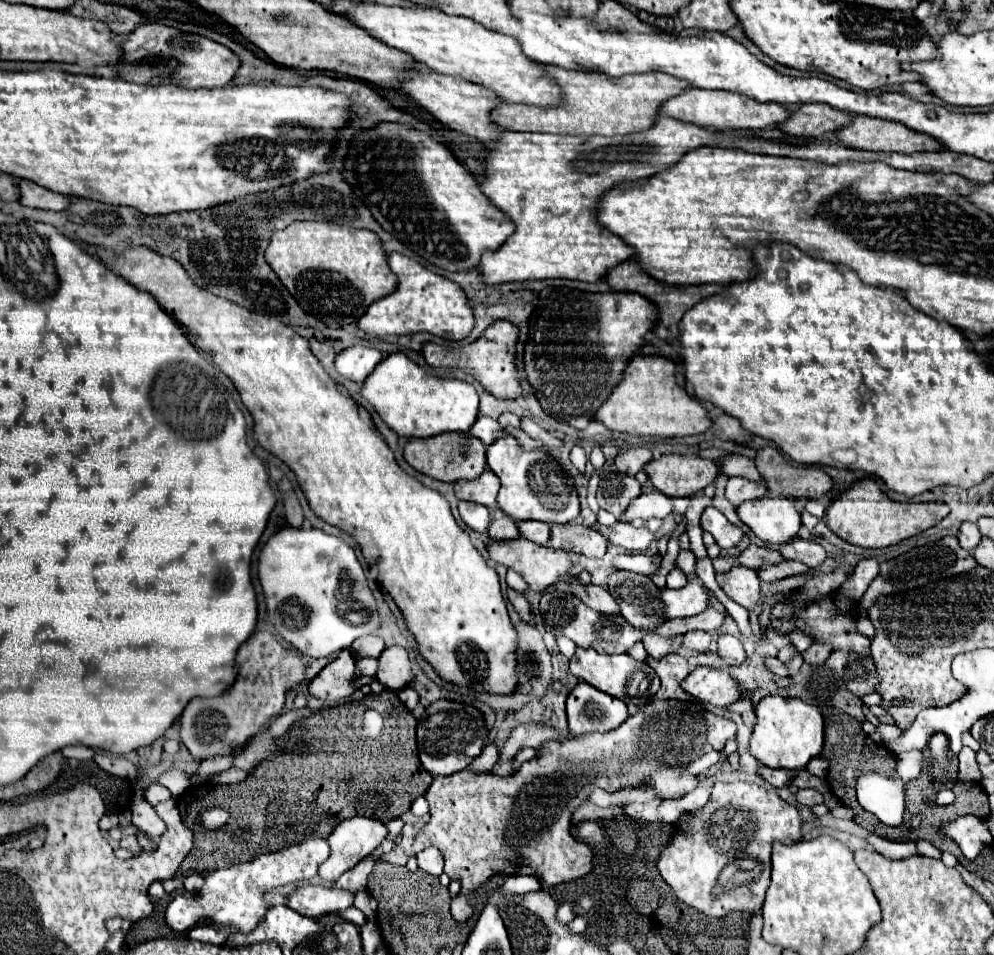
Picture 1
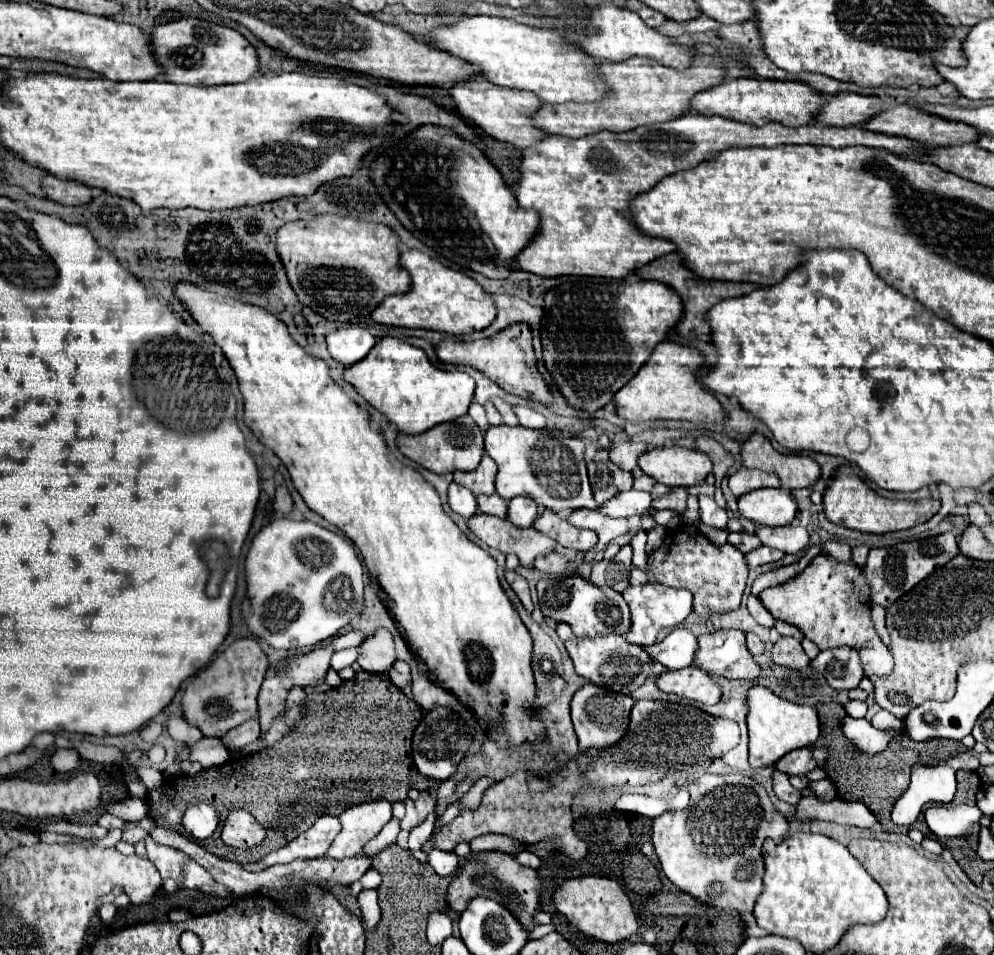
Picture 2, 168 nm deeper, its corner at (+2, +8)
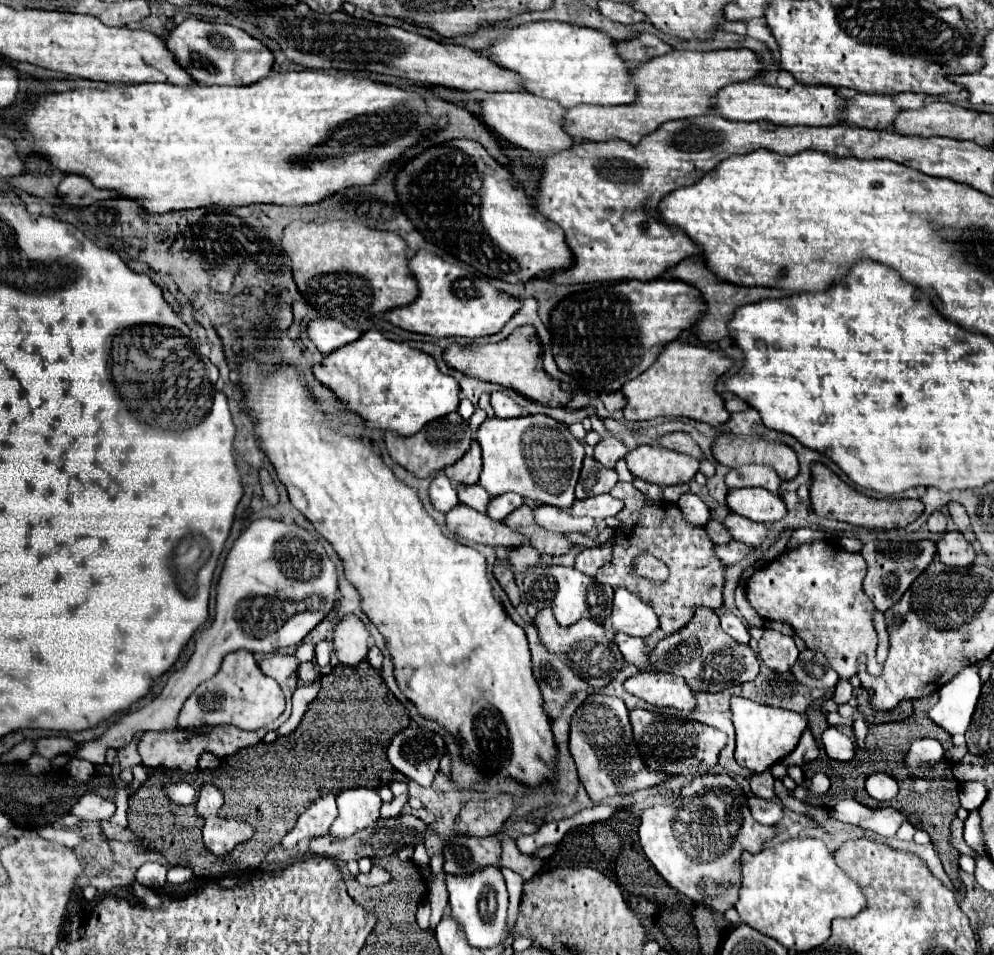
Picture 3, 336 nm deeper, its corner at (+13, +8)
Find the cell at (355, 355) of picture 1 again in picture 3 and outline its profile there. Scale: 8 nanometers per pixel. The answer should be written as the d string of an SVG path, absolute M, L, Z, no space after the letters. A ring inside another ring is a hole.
M316 318L308 324L308 338L316 344L316 348L322 354L330 354L332 350L350 344L360 338L360 332L354 328L344 326L338 320L328 320L328 318Z

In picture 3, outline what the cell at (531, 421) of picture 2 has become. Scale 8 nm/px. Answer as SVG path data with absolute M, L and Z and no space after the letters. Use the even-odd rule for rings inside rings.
M492 392L490 394L490 404L494 408L494 414L498 418L516 418L516 416L522 416L522 408L506 394L502 392Z

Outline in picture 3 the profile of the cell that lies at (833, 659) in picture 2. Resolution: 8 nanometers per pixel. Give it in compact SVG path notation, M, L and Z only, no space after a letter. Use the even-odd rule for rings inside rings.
M816 650L800 652L796 664L792 666L792 674L798 682L810 688L834 688L838 682L838 674L828 666L824 654Z

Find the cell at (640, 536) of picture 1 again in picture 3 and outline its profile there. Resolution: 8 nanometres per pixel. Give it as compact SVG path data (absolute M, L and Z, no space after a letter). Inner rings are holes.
M536 506L534 508L534 520L538 522L538 526L542 526L544 530L550 532L560 532L560 534L568 534L568 532L588 532L594 528L594 520L592 518L576 518L570 512L556 508L556 506Z

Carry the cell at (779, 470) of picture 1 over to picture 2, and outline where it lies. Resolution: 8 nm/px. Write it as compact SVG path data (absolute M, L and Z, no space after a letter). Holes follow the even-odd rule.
M753 434L747 442L743 442L741 460L747 468L777 474L781 486L787 490L813 486L821 476L821 466L813 458L801 454L781 454L761 434Z

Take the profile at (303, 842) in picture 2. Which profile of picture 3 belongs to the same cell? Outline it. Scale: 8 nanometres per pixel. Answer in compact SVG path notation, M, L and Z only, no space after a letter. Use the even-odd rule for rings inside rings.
M324 796L318 798L294 824L294 828L282 838L284 848L296 846L298 840L302 838L314 838L314 836L324 836L328 834L332 822L336 820L336 800L334 796Z

